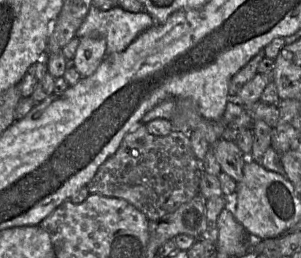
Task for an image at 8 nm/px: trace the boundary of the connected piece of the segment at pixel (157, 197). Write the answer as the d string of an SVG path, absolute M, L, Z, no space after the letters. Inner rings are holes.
M141 122L125 135L117 151L99 167L86 187L90 194L126 200L149 221L156 221L200 196L202 172L187 135L172 130L166 136L155 136Z

